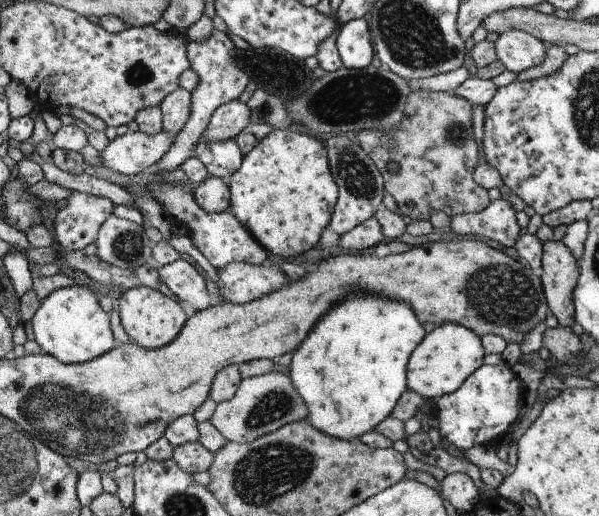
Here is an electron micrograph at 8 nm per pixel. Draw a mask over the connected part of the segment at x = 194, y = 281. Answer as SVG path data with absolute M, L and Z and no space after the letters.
M179 258L157 270L160 279L183 304L193 306L196 312L210 306L205 279L189 262Z

